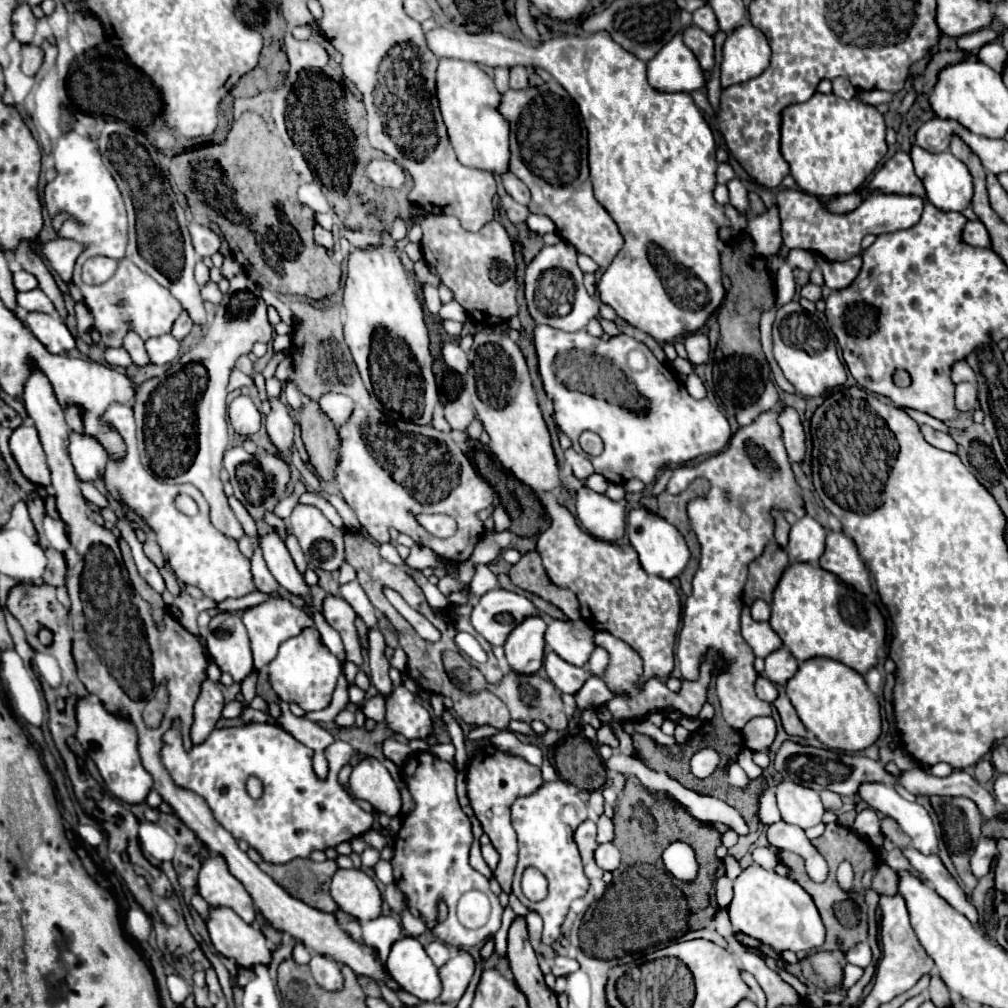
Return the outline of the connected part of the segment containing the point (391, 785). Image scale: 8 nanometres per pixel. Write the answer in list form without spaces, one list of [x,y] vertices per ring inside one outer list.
[[[366,757],[354,765],[350,775],[350,789],[358,799],[372,803],[388,817],[396,817],[400,813],[400,789],[388,769],[374,757]]]

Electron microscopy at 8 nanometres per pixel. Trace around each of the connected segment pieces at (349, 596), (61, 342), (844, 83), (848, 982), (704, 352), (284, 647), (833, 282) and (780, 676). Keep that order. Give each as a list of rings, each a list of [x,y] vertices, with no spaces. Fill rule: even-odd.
[[[350,581],[346,585],[340,585],[340,597],[350,603],[350,607],[356,611],[356,615],[364,619],[368,629],[376,629],[378,627],[374,605],[370,603],[368,595],[364,593],[364,589],[360,587],[358,581]]]
[[[28,313],[24,319],[26,327],[34,333],[34,337],[50,351],[50,353],[66,353],[74,349],[74,337],[60,317],[46,313]]]
[[[838,77],[838,79],[832,81],[832,91],[834,91],[834,95],[838,95],[842,99],[852,99],[856,95],[856,89],[844,77]]]
[[[846,965],[846,967],[844,967],[844,981],[842,981],[840,991],[842,991],[842,993],[848,991],[860,977],[862,977],[862,969],[860,969],[860,967],[856,967],[856,965]]]
[[[700,331],[696,333],[690,333],[686,339],[684,339],[684,347],[688,351],[688,359],[698,365],[698,363],[706,363],[708,355],[710,355],[710,343],[708,343],[708,337]]]
[[[310,627],[300,635],[284,641],[280,645],[278,655],[268,665],[268,669],[270,669],[270,685],[282,701],[296,703],[304,711],[320,711],[330,705],[332,691],[336,689],[336,681],[342,673],[342,663],[322,645],[318,631]]]
[[[812,253],[812,255],[816,259],[816,265],[822,269],[824,285],[830,289],[848,287],[854,281],[854,277],[858,275],[860,265],[862,265],[860,255],[854,255],[848,261],[828,261],[822,255],[816,255],[816,253]]]
[[[786,647],[776,649],[774,653],[770,653],[766,659],[766,669],[764,669],[764,677],[770,679],[772,683],[784,687],[786,681],[794,675],[794,671],[798,669],[798,661],[790,655],[790,651]]]

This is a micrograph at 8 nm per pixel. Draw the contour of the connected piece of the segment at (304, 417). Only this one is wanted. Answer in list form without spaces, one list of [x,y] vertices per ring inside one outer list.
[[[308,401],[298,411],[296,419],[302,431],[304,447],[310,455],[310,463],[316,469],[318,477],[334,481],[334,467],[338,459],[338,433],[334,423],[324,411],[320,411],[320,405],[316,401]]]

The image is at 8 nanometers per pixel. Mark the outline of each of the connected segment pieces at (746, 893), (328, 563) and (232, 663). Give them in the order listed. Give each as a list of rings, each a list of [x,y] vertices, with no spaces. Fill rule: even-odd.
[[[750,865],[734,879],[734,899],[728,905],[732,927],[760,943],[772,947],[776,953],[786,949],[810,951],[824,943],[824,925],[812,897],[792,879],[780,877],[760,865]]]
[[[298,503],[290,515],[292,533],[298,537],[300,547],[310,567],[336,571],[344,563],[344,537],[316,507]]]
[[[216,613],[210,621],[210,633],[206,635],[206,643],[214,663],[222,671],[230,673],[236,683],[240,683],[246,675],[252,673],[254,665],[250,641],[238,613]]]

